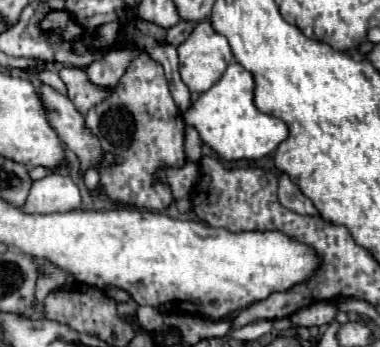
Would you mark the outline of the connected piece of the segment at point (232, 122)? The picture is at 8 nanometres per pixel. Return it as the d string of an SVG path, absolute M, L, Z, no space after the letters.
M231 62L223 76L183 114L185 122L199 132L201 140L225 160L259 160L271 154L289 134L283 120L255 108L253 88L253 76L241 64Z

